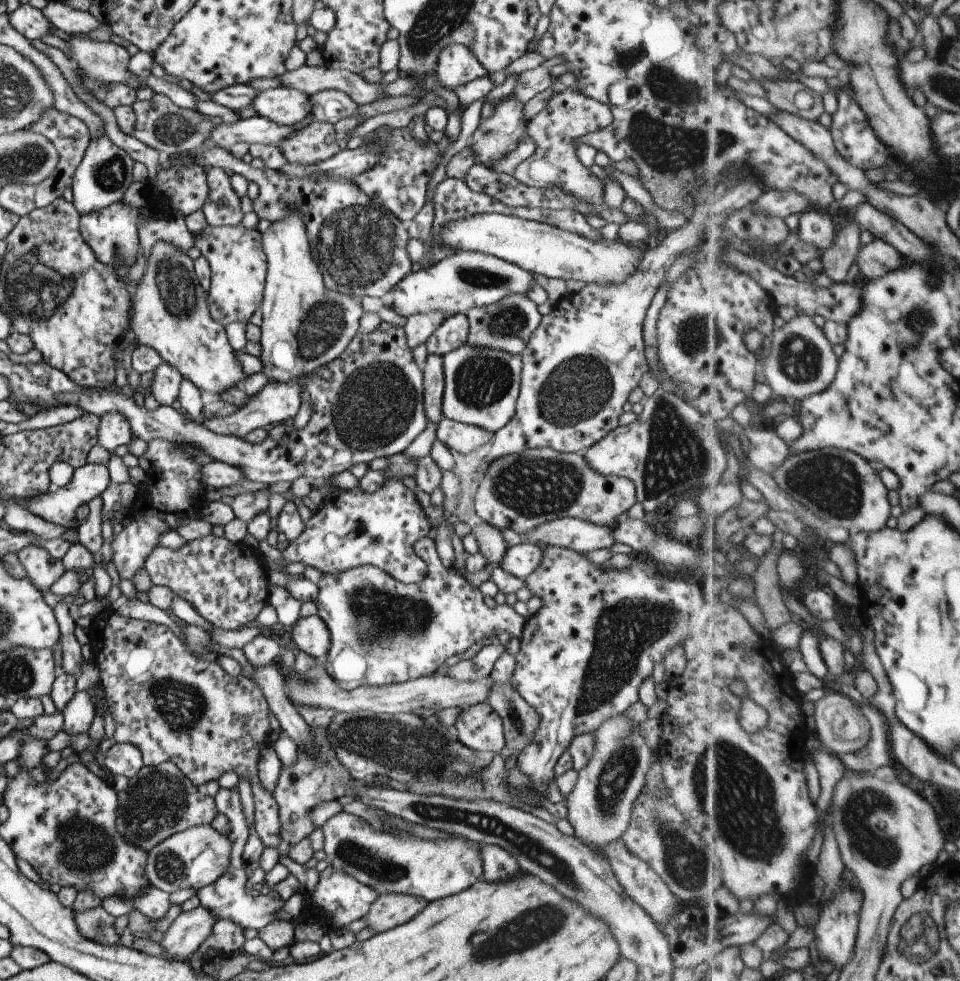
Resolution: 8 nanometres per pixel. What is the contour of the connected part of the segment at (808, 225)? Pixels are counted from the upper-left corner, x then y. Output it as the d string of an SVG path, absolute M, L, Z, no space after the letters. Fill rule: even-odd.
M810 209L801 215L800 236L802 241L818 246L818 250L829 249L837 239L831 210Z

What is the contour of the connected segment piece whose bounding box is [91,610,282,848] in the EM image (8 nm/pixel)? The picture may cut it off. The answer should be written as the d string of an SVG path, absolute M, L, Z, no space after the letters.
M109 610L95 619L94 627L100 627L101 635L92 642L91 648L106 694L106 704L110 708L108 715L114 720L114 740L134 744L141 750L146 766L174 763L198 788L218 780L226 772L236 772L240 778L246 776L254 794L255 826L263 848L278 848L282 828L278 804L273 794L260 784L257 771L260 746L270 742L271 731L270 709L258 684L242 674L238 677L228 675L218 662L194 656L166 625L125 617Z

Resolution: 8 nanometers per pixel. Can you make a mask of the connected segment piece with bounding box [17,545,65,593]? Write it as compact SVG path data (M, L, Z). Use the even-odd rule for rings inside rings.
M29 545L24 547L22 550L17 552L17 556L20 560L20 564L24 566L24 570L26 570L30 582L36 584L36 588L42 590L42 593L51 588L51 586L65 573L62 561L60 559L55 559L48 550L38 545Z

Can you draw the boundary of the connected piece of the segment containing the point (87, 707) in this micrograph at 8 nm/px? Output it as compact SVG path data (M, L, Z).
M76 691L74 698L68 702L68 706L61 713L63 714L61 730L64 730L68 736L80 736L89 731L94 716L96 716L95 704L88 696L88 691Z

